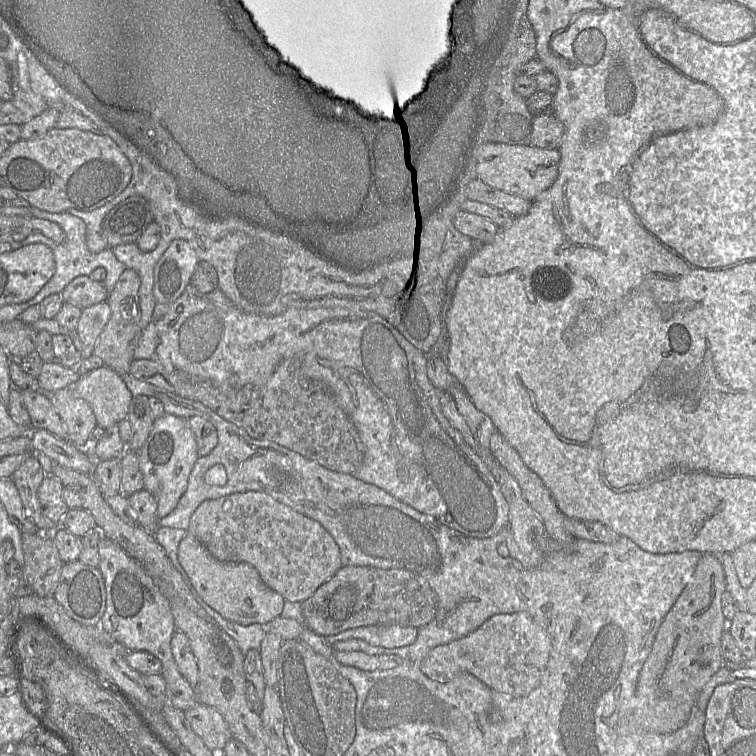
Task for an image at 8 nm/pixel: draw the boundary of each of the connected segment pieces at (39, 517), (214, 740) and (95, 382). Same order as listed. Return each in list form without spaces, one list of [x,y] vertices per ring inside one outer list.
[[[31,454],[11,478],[19,492],[26,516],[39,531],[52,534],[59,526],[42,514],[38,499],[38,489],[46,475],[38,459]]]
[[[198,703],[186,711],[185,716],[194,732],[215,753],[221,753],[232,739],[227,722],[220,712],[210,706]]]
[[[107,366],[81,374],[80,379],[69,386],[74,396],[84,399],[90,405],[97,425],[101,428],[108,429],[127,418],[129,406],[134,396],[122,376]]]

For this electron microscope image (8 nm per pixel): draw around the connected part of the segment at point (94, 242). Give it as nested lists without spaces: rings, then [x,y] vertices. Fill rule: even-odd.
[[[124,190],[118,196],[116,196],[113,200],[111,200],[110,202],[106,203],[105,205],[93,211],[80,211],[76,209],[68,210],[67,213],[78,217],[85,222],[86,224],[86,245],[87,245],[88,250],[91,253],[95,253],[95,254],[99,253],[108,247],[104,233],[103,233],[103,222],[106,216],[110,213],[110,211],[120,203],[120,195],[123,192]]]

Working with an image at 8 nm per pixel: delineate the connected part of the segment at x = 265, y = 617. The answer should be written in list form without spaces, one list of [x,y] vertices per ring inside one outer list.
[[[189,531],[180,542],[178,558],[197,593],[225,619],[244,626],[266,625],[281,616],[285,603],[284,597],[269,588],[253,566],[217,560]]]

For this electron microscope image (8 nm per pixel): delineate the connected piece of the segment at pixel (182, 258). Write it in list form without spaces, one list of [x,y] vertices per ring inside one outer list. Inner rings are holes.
[[[172,241],[155,266],[156,303],[171,303],[180,297],[191,284],[199,261],[195,250],[187,241]]]

